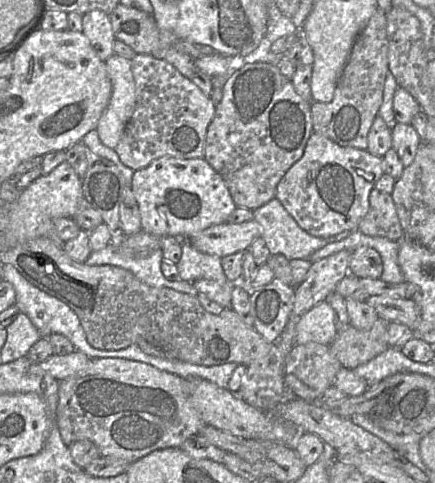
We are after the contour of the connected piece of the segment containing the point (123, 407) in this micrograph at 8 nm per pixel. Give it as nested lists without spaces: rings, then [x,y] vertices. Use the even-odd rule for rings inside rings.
[[[91,358],[78,375],[60,380],[55,423],[67,446],[88,439],[97,446],[101,457],[111,456],[129,464],[156,450],[179,448],[206,426],[190,400],[186,379],[144,363],[121,358]]]

